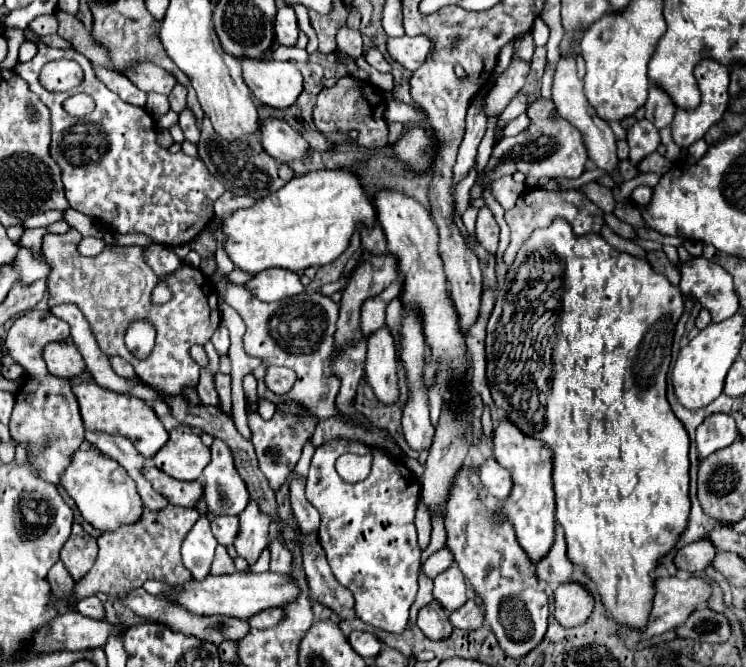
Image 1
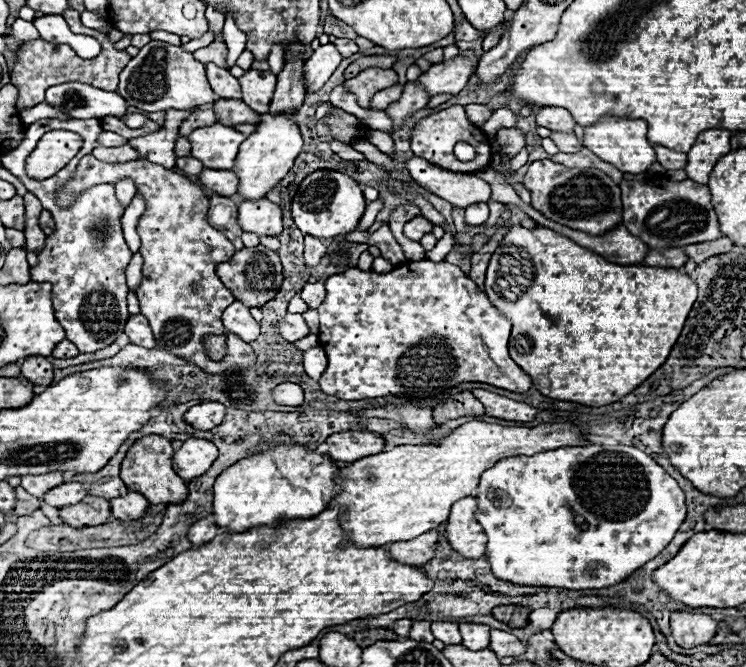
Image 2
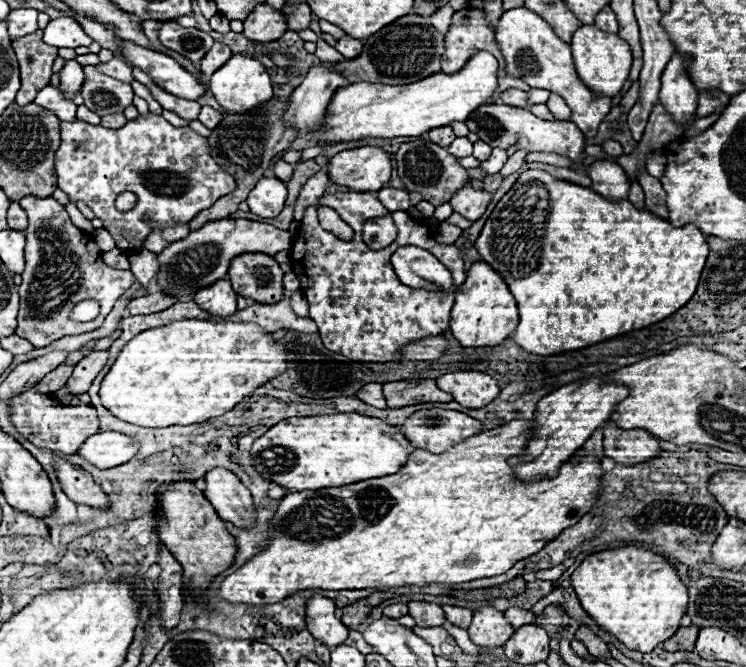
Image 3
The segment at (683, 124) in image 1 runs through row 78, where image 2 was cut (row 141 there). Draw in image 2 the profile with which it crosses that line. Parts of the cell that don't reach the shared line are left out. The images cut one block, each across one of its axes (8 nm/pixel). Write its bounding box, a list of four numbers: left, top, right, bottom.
[684,128,730,184]

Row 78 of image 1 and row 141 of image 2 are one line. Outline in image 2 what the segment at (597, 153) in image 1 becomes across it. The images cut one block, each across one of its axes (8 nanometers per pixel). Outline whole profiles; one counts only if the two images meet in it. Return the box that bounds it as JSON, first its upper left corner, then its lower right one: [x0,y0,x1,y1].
[550,132,584,154]

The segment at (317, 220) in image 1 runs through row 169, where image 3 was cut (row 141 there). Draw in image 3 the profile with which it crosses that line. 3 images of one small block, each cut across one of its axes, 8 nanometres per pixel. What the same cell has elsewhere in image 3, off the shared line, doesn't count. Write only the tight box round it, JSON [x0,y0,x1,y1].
[318,50,498,142]

